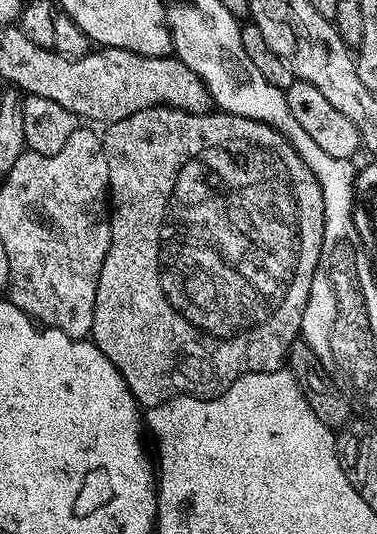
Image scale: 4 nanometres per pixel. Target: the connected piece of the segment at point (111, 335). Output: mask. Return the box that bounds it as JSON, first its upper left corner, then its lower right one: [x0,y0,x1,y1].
[89,106,325,408]

